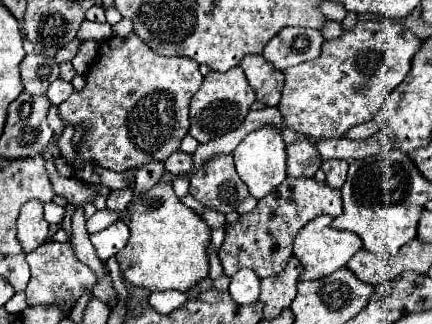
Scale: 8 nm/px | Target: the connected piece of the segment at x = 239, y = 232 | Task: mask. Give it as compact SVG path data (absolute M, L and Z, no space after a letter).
M287 176L275 192L257 202L253 212L239 216L233 224L227 224L225 244L219 254L225 274L233 276L241 268L251 268L259 278L279 276L293 256L295 234L317 216L329 214L331 218L337 218L343 212L341 206L341 192L329 184L319 184L315 178Z

